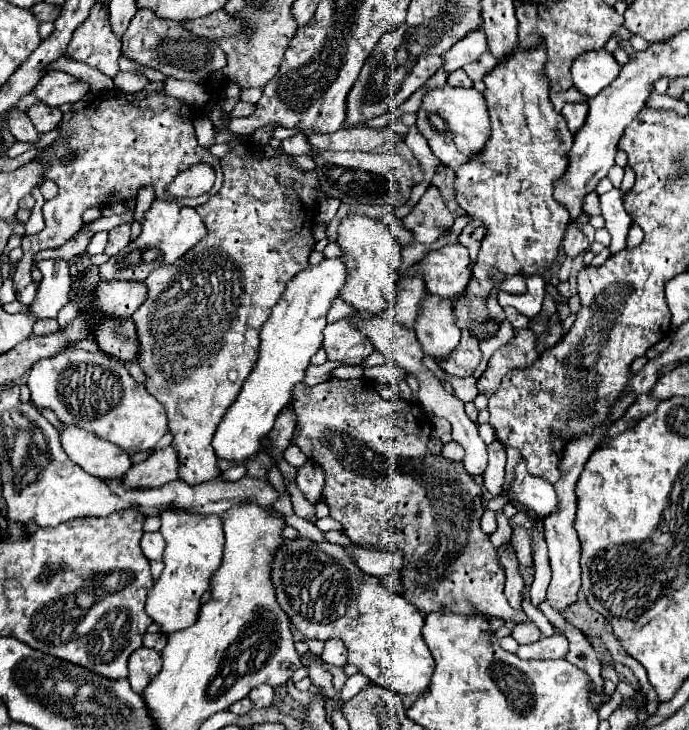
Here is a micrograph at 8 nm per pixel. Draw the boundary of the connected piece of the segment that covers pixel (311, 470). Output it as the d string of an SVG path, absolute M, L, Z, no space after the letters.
M305 462L299 470L297 470L297 476L295 476L295 482L297 486L301 488L303 496L309 500L309 502L319 502L321 498L321 492L323 492L323 484L325 484L325 474L323 474L323 468L317 464L317 462Z

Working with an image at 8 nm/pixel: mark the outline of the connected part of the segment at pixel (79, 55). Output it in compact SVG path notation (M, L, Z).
M95 2L87 20L73 32L67 56L101 70L109 78L117 76L121 40L115 38L107 22L107 6L103 6L103 2Z

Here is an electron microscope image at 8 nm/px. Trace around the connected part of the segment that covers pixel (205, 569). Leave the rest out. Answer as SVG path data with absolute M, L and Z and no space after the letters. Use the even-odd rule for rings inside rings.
M163 510L159 532L167 542L163 554L165 570L155 586L149 590L145 610L153 618L153 622L159 624L163 634L173 634L197 622L201 596L205 590L209 590L209 580L213 572L221 566L225 544L223 520L219 516L203 518L195 514L185 514L181 510Z

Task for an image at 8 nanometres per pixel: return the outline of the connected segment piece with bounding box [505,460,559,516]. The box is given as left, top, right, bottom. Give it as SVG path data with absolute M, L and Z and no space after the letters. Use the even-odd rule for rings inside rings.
M523 460L517 462L513 474L515 474L515 480L507 490L507 496L505 496L507 502L515 500L539 516L547 516L553 510L557 510L559 498L557 498L553 486L543 478L535 478L531 474L527 474Z

